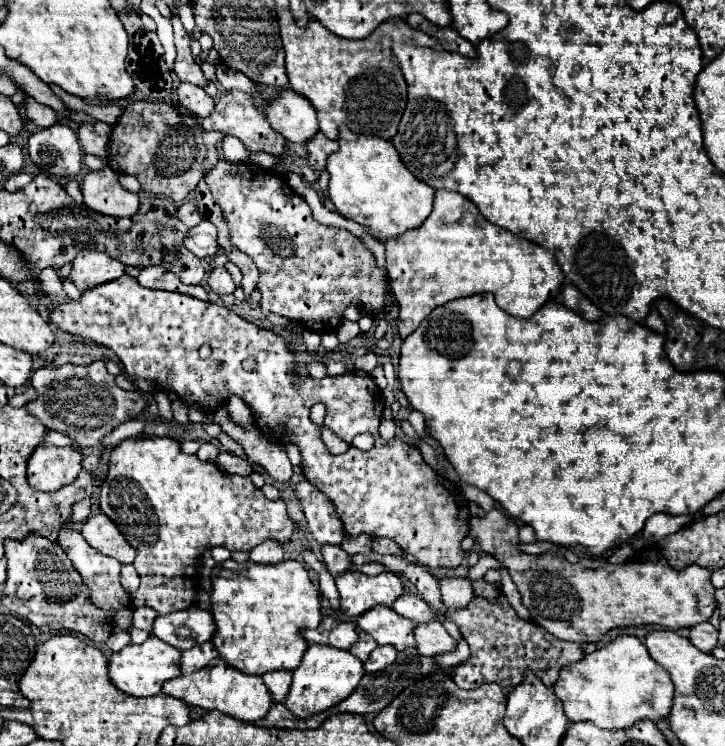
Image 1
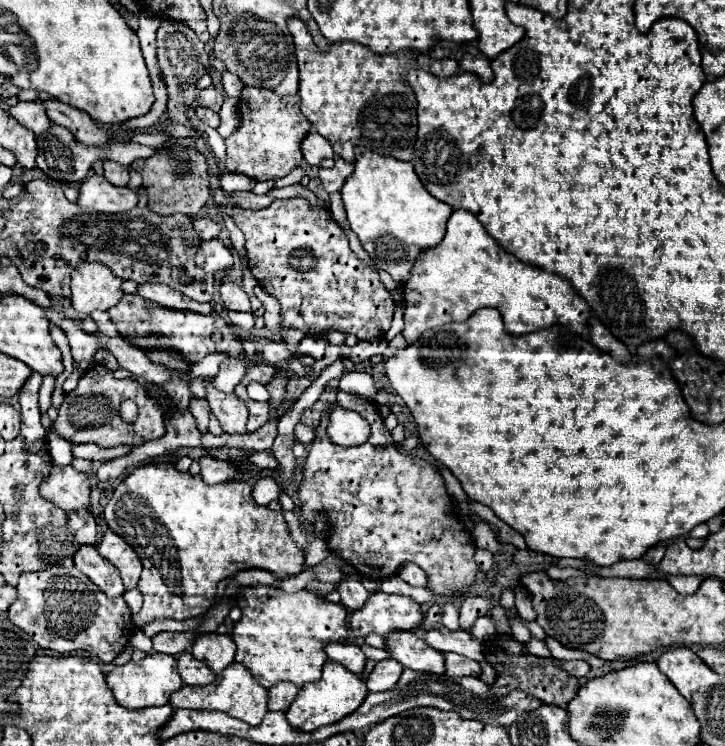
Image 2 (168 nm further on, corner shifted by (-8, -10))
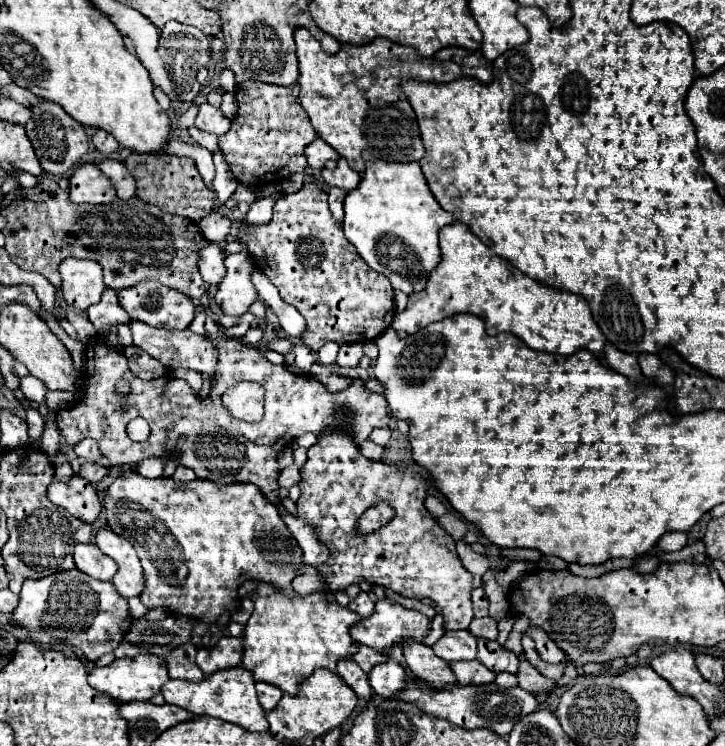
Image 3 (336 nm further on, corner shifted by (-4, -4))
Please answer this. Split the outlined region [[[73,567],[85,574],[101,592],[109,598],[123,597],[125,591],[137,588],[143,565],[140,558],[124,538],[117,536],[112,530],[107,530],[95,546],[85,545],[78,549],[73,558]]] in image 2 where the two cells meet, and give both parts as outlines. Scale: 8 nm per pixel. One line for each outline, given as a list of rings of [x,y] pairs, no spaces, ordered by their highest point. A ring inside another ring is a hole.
[[[108,529],[99,539],[96,549],[109,563],[118,568],[125,591],[137,588],[143,565],[134,549],[125,542],[124,538]]]
[[[96,545],[79,548],[73,558],[73,567],[85,574],[109,598],[123,597],[125,594],[118,568],[100,555]]]

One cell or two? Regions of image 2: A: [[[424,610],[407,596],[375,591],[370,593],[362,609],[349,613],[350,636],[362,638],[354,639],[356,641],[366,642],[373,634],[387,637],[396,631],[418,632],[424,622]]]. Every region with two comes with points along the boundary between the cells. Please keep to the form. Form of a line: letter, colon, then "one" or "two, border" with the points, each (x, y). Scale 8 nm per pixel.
A: one

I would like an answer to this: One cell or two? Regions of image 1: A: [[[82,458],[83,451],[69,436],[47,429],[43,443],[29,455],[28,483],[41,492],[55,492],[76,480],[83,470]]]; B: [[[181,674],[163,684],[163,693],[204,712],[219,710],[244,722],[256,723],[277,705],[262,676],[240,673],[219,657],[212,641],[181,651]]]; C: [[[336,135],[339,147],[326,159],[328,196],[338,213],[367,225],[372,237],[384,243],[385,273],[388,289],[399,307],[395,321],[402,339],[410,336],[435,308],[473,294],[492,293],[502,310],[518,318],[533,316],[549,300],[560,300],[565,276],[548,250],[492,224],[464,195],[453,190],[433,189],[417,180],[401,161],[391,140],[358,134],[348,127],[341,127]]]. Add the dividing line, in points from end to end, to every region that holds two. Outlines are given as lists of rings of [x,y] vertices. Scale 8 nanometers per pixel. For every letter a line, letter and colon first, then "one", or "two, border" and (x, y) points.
A: two, border (42, 443), (55, 446), (74, 445)
B: two, border (218, 657), (216, 656), (202, 668), (187, 674), (181, 674)
C: two, border (435, 189), (431, 211), (422, 223), (389, 237), (384, 243)

